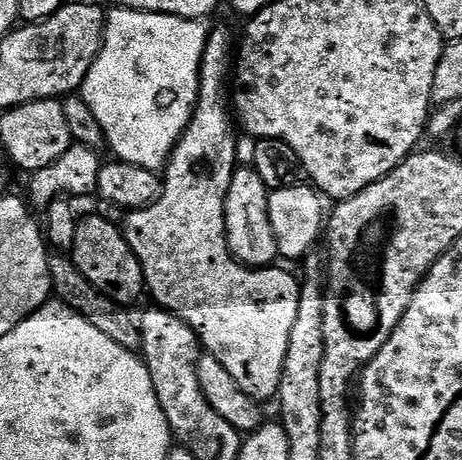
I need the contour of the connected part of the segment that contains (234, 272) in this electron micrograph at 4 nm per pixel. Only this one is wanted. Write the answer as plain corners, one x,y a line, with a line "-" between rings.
226,30
209,31
198,73
198,103
194,105
194,115
164,167
162,192
150,205
125,215
124,233
132,252
140,260
146,290
158,301
155,303
191,326
201,349
220,360
224,372
232,376
247,396
259,404
266,404
280,388
284,356
288,352
288,336
292,336
296,308
300,308
300,282
288,271
278,270
277,265
265,268
243,266
235,258
226,239
226,197
239,165
239,139
234,138
235,123
228,101
228,83
232,78
235,54
235,35
233,38

